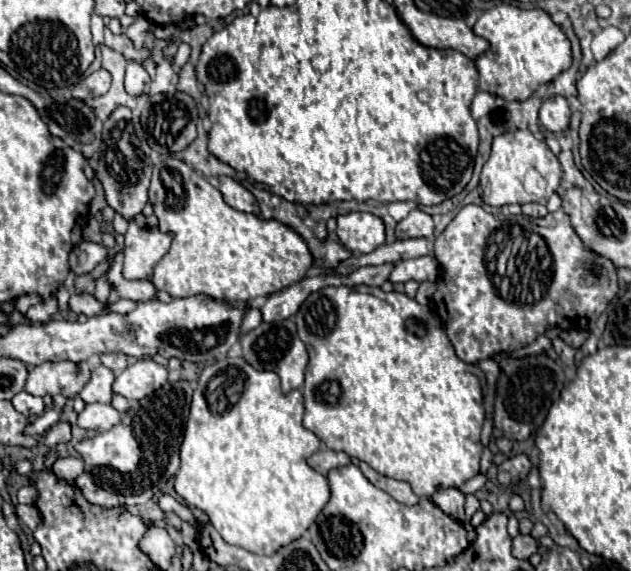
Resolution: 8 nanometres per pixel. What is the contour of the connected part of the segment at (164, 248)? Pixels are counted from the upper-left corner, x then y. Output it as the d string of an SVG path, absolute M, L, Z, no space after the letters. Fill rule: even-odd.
M137 215L125 233L123 277L129 281L147 279L153 267L167 255L171 239L173 235L159 231L155 215Z

